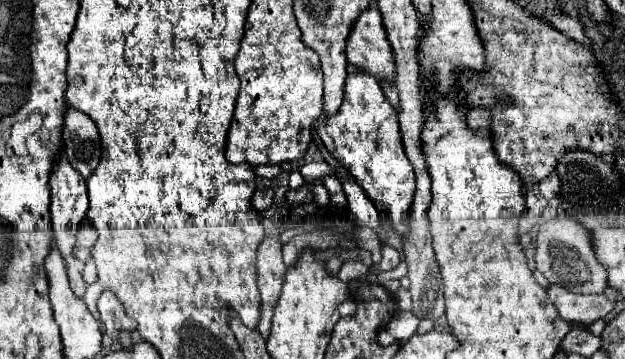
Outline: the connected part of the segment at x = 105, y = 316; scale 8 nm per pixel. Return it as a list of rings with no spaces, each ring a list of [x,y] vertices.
[[[102,294],[98,300],[98,312],[102,316],[104,332],[110,338],[118,338],[120,330],[136,330],[134,320],[130,320],[130,316],[124,310],[124,304],[116,298],[116,294]]]

